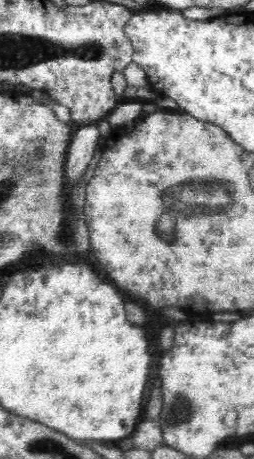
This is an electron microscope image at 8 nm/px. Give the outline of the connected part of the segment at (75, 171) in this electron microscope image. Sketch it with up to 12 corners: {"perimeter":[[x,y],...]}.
{"perimeter":[[97,122],[81,125],[64,162],[67,190],[83,178],[99,138]]}

